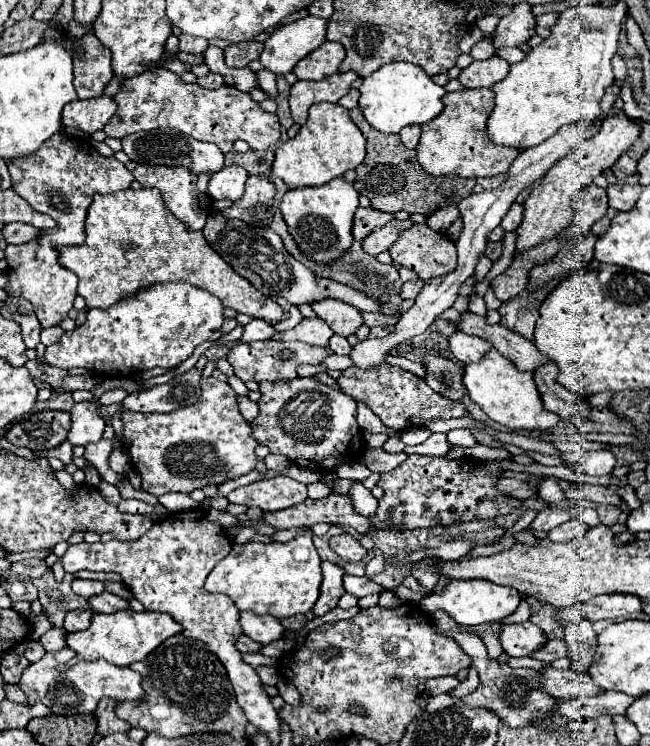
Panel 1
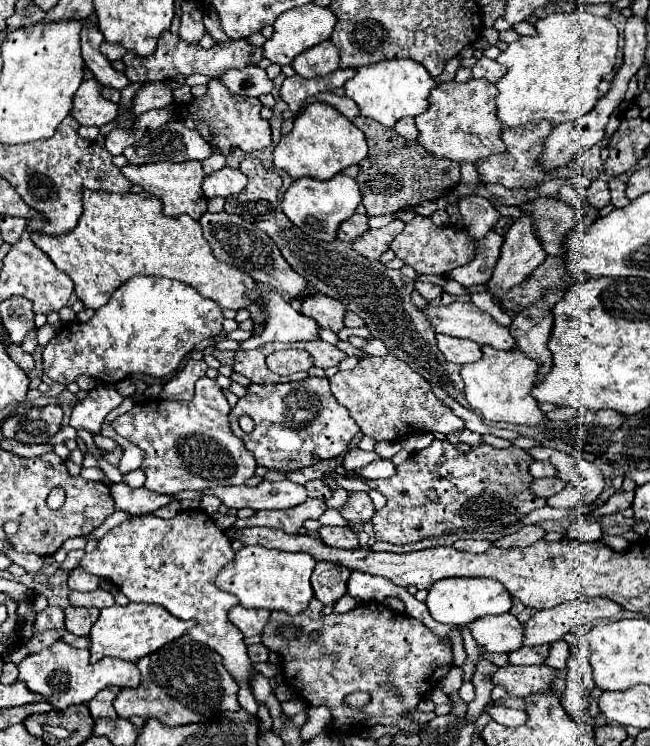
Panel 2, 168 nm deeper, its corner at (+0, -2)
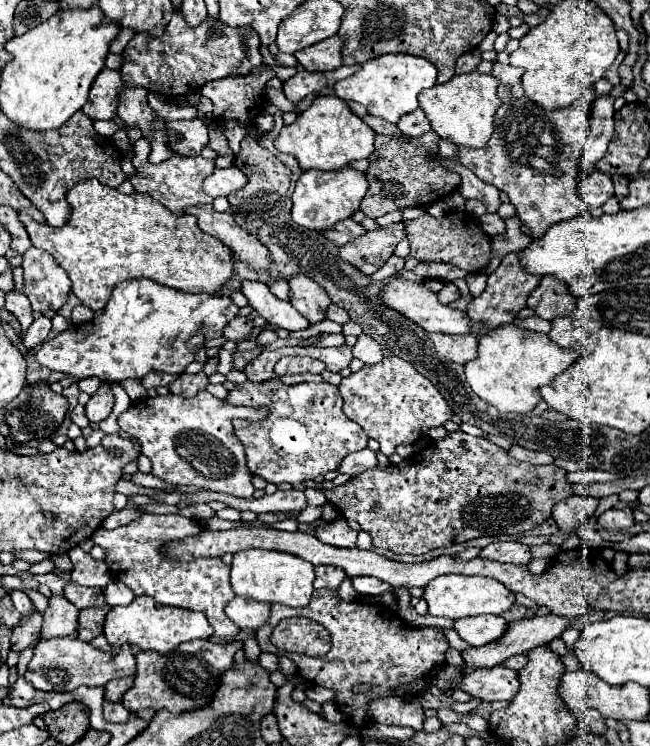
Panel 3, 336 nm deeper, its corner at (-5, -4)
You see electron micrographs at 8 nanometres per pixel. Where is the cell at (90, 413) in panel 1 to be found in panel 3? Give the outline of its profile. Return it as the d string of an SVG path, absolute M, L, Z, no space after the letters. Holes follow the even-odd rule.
M102 384L100 390L90 398L90 402L84 408L86 408L86 416L90 422L102 422L110 416L112 406L114 406L114 396L108 384Z

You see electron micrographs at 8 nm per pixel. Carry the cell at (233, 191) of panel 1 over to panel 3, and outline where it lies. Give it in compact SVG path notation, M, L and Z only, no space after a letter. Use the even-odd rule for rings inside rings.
M230 166L226 170L214 170L206 180L204 180L204 192L212 198L218 196L228 196L230 192L236 192L248 184L248 178L242 170L236 166Z

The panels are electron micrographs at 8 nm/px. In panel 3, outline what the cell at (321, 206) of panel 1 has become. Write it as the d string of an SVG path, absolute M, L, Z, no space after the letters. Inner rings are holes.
M344 168L338 172L306 170L302 172L296 188L292 192L292 220L304 228L324 232L334 228L336 222L350 218L358 208L368 190L368 182L362 172L354 168Z

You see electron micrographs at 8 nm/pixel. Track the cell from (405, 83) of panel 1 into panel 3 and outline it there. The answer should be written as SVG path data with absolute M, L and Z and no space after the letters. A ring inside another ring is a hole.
M388 54L362 64L362 68L356 74L336 82L334 92L342 100L360 102L362 106L366 106L368 114L384 118L390 124L396 124L404 114L418 108L418 94L434 84L436 84L436 68L432 62L420 56Z

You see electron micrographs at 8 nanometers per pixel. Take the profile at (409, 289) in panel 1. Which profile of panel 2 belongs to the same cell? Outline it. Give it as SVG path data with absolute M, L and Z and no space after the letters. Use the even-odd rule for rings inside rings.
M415 282L415 288L419 290L419 294L421 294L427 302L435 300L435 298L443 292L441 286L437 286L437 284L429 284L429 282Z

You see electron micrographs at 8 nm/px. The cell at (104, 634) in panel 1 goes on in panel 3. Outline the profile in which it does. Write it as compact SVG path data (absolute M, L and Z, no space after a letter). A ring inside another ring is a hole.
M138 596L128 606L114 606L106 614L104 636L108 644L112 646L112 654L116 654L122 644L130 644L134 650L152 650L152 652L164 654L176 648L180 642L210 638L212 626L208 624L206 616L200 612L176 610L172 606L162 606L158 602L152 602L152 598L148 596Z

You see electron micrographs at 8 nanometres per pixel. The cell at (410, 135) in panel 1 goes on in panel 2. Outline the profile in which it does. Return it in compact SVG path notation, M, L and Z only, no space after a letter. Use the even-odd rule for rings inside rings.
M403 118L399 124L395 124L395 130L405 138L405 140L415 140L417 138L417 128L415 128L415 118Z

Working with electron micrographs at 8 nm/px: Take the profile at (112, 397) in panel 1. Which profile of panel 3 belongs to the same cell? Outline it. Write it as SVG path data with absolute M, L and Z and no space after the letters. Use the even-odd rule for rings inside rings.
M150 372L148 376L144 376L144 378L140 378L140 384L146 388L146 390L150 390L150 388L158 388L158 386L168 386L170 382L174 382L176 380L176 376L172 376L172 374L164 374L164 372Z

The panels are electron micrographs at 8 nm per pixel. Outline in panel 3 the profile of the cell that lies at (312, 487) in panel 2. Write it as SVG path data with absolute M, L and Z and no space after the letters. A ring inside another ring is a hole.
M450 432L444 440L434 440L428 448L424 450L418 450L416 454L412 454L410 458L406 458L402 464L394 466L390 464L386 470L380 470L380 468L370 468L370 470L364 470L362 474L350 478L348 484L342 484L342 486L332 486L332 488L322 488L320 490L326 500L336 506L340 510L342 516L346 516L348 520L356 520L360 524L362 530L366 530L372 538L374 538L374 546L376 548L386 548L386 550L392 550L396 554L424 554L424 552L430 552L434 548L442 548L442 546L452 546L452 544L462 544L462 542L468 542L472 538L478 538L478 536L502 536L502 534L522 534L522 532L528 532L532 530L534 526L546 522L552 514L552 506L564 498L568 498L572 494L570 490L570 482L566 480L566 470L558 468L556 464L548 464L548 466L534 466L534 464L528 464L528 462L518 462L516 458L510 456L508 450L492 444L490 440L486 438L474 438L474 436L468 436L464 432ZM374 502L380 506L376 512L372 510Z

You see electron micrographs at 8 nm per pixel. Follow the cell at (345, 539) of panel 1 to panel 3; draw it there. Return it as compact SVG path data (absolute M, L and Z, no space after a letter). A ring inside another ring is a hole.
M344 516L314 530L314 534L324 544L338 546L338 548L356 548L356 532L346 524Z

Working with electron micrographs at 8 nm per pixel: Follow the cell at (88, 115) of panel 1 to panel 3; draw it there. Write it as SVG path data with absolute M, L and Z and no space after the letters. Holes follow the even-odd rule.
M104 68L94 80L90 88L90 98L84 104L82 112L90 120L112 120L116 116L116 108L118 108L116 94L120 88L122 88L120 72Z

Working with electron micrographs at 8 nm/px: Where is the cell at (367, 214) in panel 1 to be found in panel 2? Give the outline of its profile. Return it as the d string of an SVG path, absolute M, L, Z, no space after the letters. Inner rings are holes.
M353 214L351 218L347 218L341 226L339 226L339 232L337 232L337 238L343 240L343 242L353 242L357 236L361 236L363 232L369 230L369 224L367 224L367 216L361 216L361 214Z

